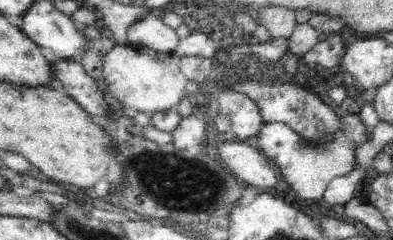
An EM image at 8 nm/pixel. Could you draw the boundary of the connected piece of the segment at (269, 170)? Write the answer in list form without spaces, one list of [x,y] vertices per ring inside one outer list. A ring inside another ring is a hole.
[[[236,139],[217,143],[217,158],[245,186],[259,189],[277,186],[278,168],[255,146]]]

